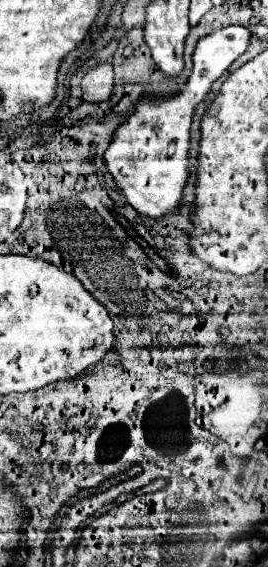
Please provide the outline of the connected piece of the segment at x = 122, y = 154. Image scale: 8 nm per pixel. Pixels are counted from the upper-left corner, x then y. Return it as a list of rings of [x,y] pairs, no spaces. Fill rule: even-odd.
[[[225,26],[197,42],[193,54],[193,72],[179,94],[169,100],[141,100],[135,112],[115,132],[105,152],[105,162],[127,202],[143,216],[165,218],[179,214],[185,184],[189,180],[191,122],[195,108],[207,98],[211,84],[247,50],[251,30],[247,26]]]

